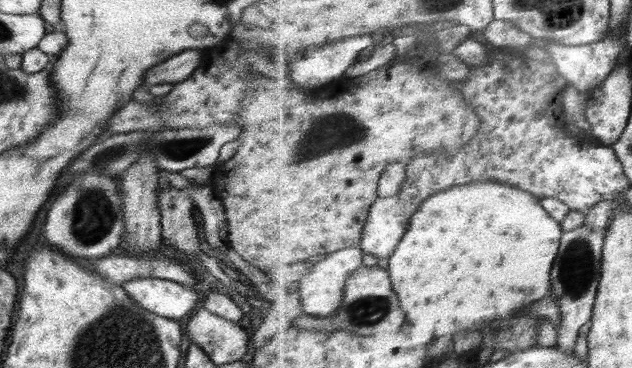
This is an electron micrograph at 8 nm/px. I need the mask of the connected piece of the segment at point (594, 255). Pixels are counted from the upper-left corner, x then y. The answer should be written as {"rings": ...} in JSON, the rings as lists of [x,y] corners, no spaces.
{"rings":[[[583,225],[564,234],[560,256],[557,257],[552,271],[554,290],[551,297],[560,303],[561,315],[563,315],[559,328],[559,343],[555,348],[574,352],[577,348],[579,330],[594,318],[594,310],[600,297],[600,285],[604,275],[605,243],[606,233],[593,225]]]}

